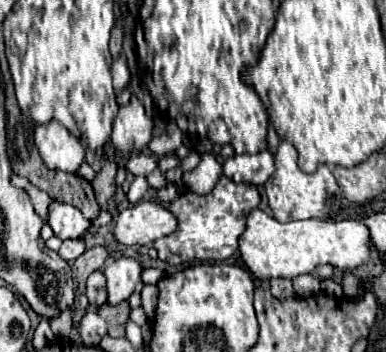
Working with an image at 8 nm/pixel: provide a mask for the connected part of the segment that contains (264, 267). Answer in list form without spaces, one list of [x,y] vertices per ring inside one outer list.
[[[256,207],[248,213],[246,231],[238,239],[238,251],[242,261],[256,279],[262,281],[274,277],[294,279],[302,273],[314,273],[318,265],[326,263],[342,271],[352,271],[354,267],[360,267],[370,257],[370,235],[368,227],[362,221],[306,219],[280,223]]]

